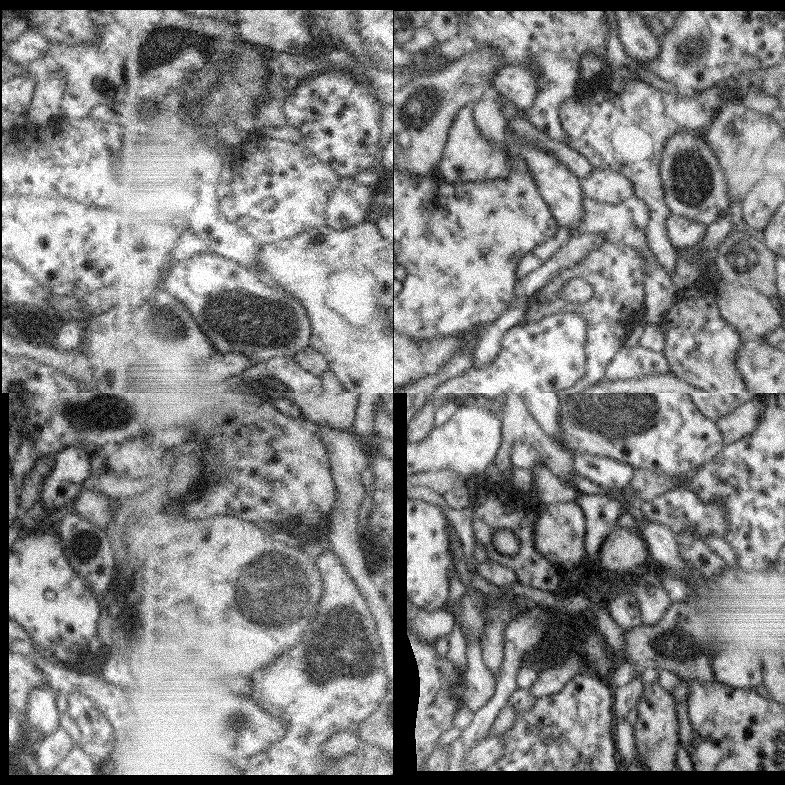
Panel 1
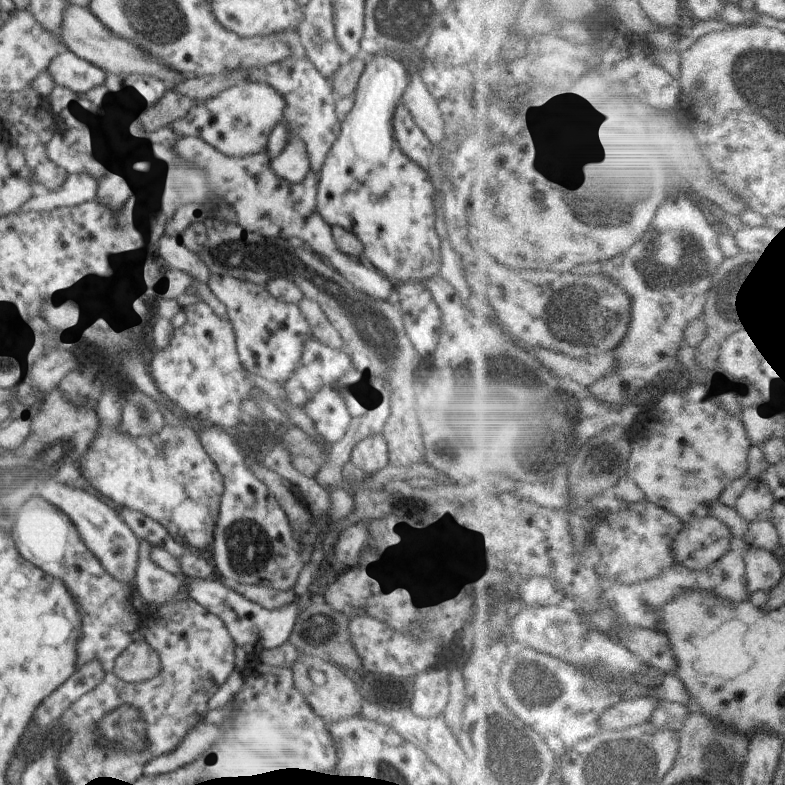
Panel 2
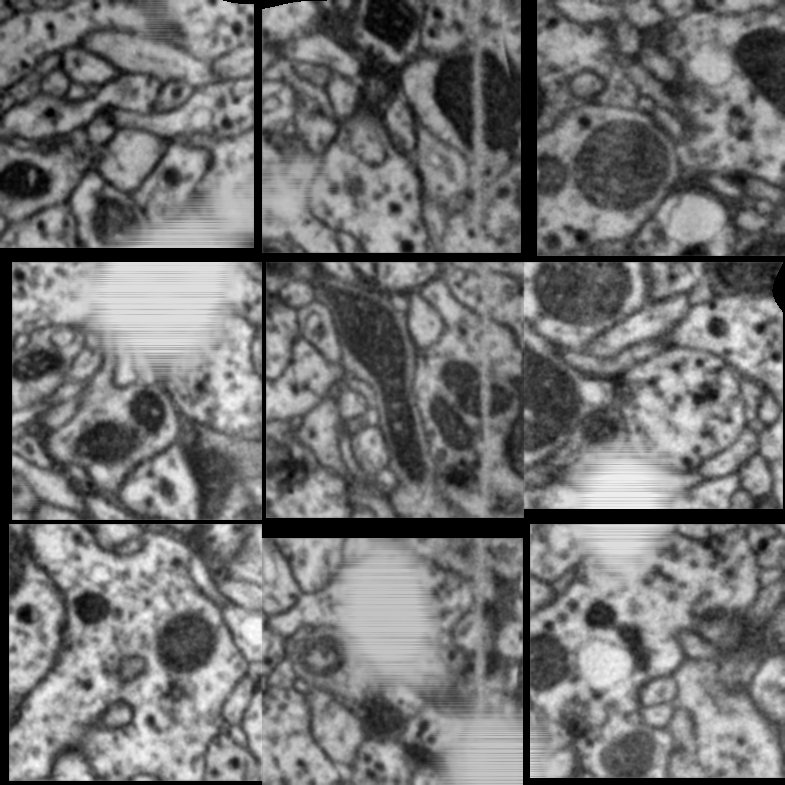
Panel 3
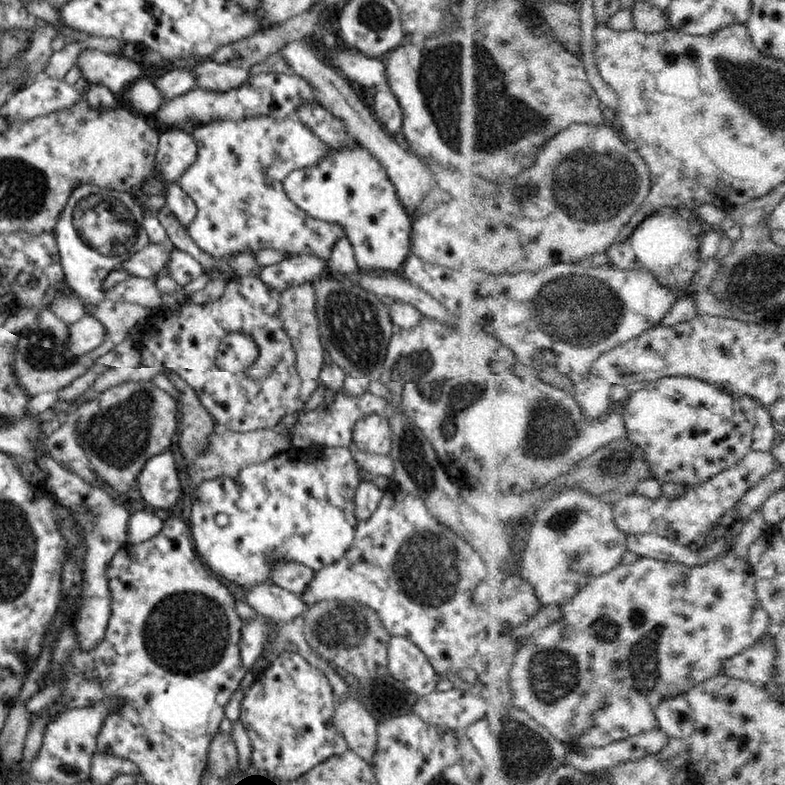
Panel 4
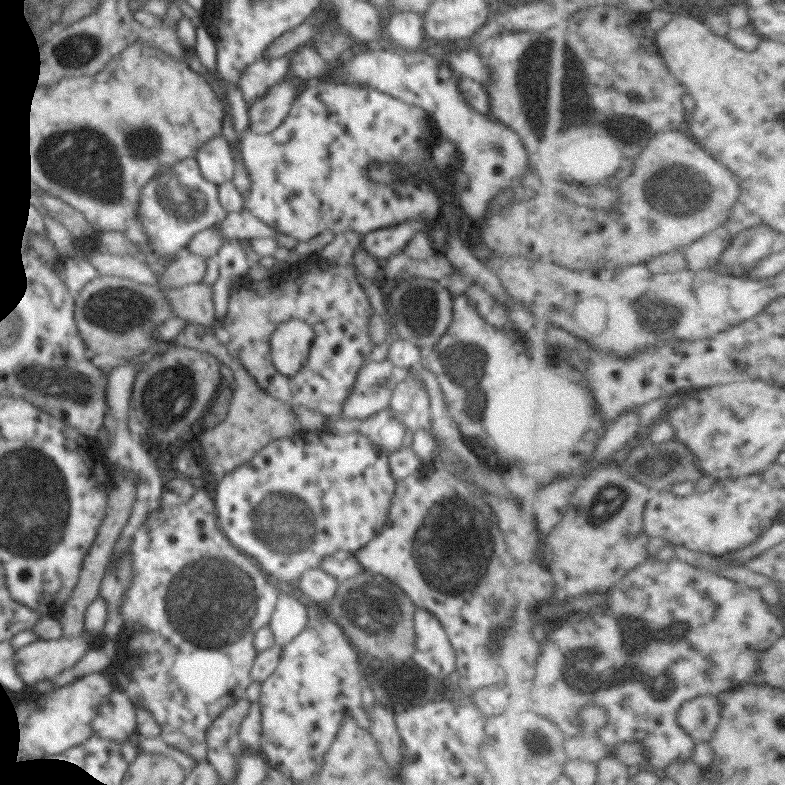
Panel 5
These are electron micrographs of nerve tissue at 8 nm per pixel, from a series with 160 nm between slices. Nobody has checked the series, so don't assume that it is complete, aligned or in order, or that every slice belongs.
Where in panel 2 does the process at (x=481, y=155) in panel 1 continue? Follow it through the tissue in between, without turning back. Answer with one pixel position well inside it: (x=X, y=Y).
(x=197, y=654)

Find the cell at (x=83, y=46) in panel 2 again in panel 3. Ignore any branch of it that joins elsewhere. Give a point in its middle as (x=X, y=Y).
(x=135, y=55)

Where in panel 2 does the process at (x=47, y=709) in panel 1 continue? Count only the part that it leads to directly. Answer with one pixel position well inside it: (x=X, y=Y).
(x=243, y=191)

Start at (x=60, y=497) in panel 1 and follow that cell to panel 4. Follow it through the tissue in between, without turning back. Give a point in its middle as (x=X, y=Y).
(x=349, y=187)

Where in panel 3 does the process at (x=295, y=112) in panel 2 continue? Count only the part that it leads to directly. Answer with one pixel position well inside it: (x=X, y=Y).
(x=315, y=122)

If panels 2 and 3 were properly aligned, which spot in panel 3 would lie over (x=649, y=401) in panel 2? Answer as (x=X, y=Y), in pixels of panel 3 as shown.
(x=645, y=374)

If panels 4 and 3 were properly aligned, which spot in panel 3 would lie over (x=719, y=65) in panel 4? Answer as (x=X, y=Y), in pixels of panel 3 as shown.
(x=743, y=49)

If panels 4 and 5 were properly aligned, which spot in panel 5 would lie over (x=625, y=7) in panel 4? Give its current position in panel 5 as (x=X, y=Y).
(x=718, y=14)

